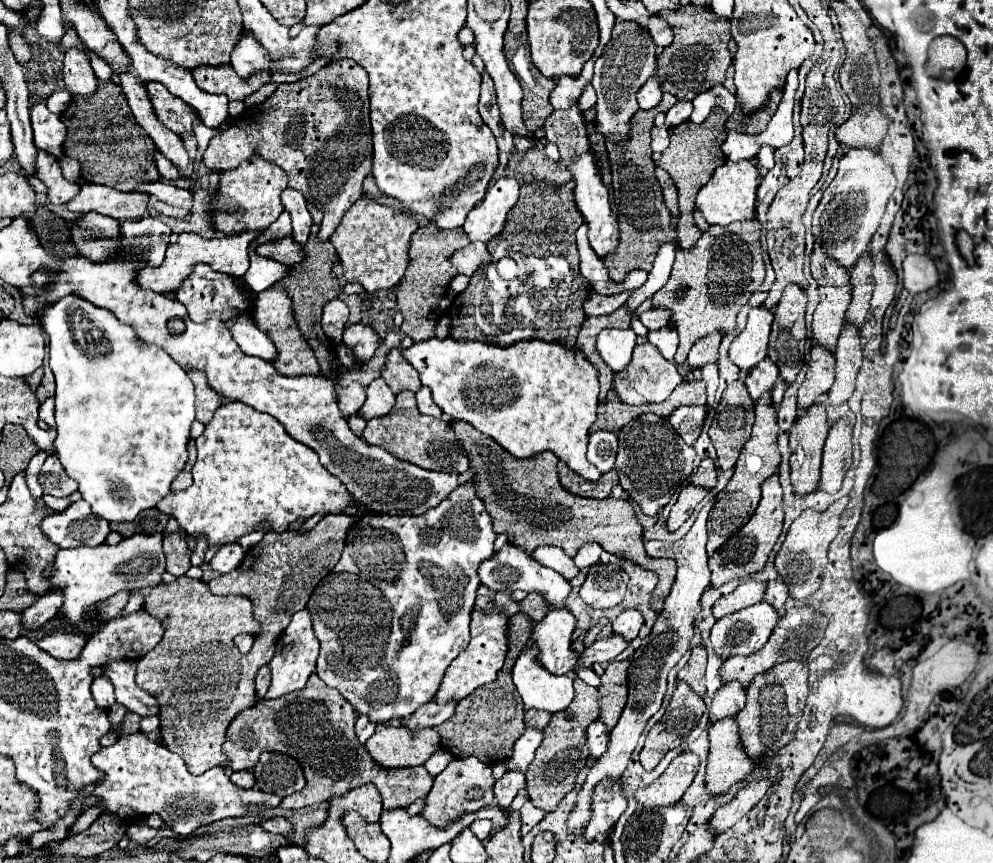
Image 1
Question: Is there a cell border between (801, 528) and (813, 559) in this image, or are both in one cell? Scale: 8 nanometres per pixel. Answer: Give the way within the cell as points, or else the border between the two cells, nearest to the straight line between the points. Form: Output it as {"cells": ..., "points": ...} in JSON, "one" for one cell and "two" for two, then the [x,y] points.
{"cells":"one","points":[[813,543]]}

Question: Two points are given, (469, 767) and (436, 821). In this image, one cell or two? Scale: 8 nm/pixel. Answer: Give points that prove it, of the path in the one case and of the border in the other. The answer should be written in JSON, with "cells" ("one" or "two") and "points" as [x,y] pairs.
{"cells":"one","points":[[465,779],[443,793]]}

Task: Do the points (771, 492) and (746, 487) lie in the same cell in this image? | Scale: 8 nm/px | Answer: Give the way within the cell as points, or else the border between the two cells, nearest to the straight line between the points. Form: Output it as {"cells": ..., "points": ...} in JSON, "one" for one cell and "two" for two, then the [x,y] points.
{"cells":"two","points":[[729,539],[742,526],[748,523],[748,520],[750,520],[760,503],[762,484],[770,476],[777,473]]}

